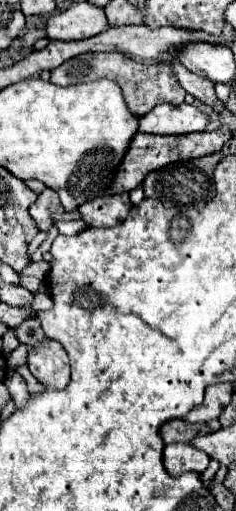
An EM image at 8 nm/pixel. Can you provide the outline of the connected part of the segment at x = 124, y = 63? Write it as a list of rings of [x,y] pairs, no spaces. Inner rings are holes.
[[[87,52],[87,54],[79,54],[67,62],[63,62],[59,68],[51,70],[51,82],[59,84],[59,86],[69,86],[69,84],[79,84],[79,82],[91,82],[91,80],[99,80],[99,78],[107,78],[107,80],[115,80],[121,90],[123,90],[123,98],[131,110],[133,116],[143,116],[149,110],[153,110],[155,106],[169,102],[173,106],[179,106],[185,102],[185,90],[179,86],[179,82],[175,82],[175,76],[171,74],[171,66],[169,64],[153,64],[153,66],[145,66],[141,62],[135,62],[131,58],[127,58],[121,52]]]

